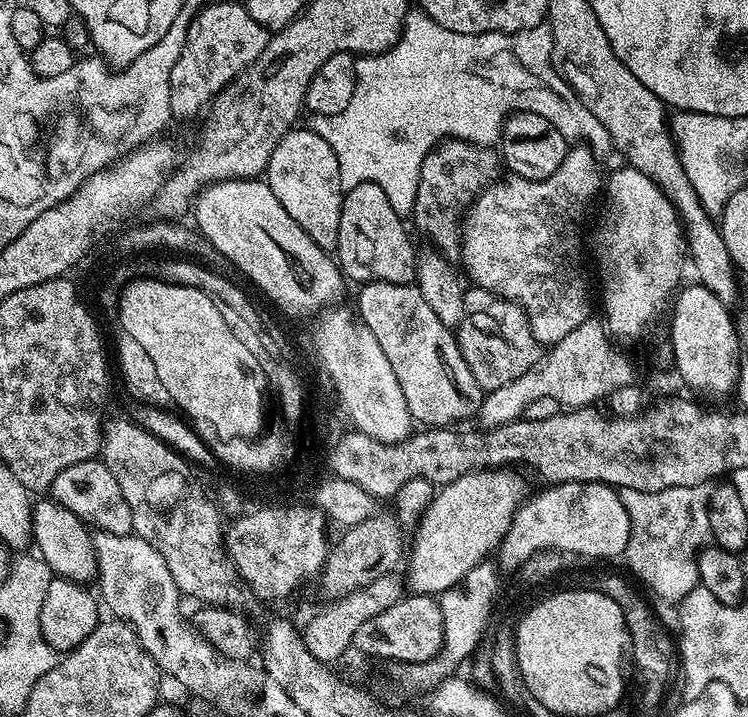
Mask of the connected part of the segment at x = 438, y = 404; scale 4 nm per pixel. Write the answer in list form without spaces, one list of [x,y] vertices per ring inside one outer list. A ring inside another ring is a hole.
[[[374,282],[363,285],[359,289],[360,297],[356,304],[358,315],[370,330],[374,330],[374,338],[378,338],[378,346],[386,353],[390,362],[390,370],[394,370],[394,378],[398,378],[398,386],[402,386],[402,394],[406,394],[406,406],[410,410],[413,421],[424,426],[452,426],[455,420],[468,420],[480,410],[482,396],[480,387],[474,382],[474,374],[466,366],[462,358],[453,329],[442,326],[438,314],[430,310],[426,298],[422,298],[419,287],[412,284],[387,284]]]

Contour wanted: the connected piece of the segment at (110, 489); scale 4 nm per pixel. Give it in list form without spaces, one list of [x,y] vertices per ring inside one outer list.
[[[103,459],[74,462],[74,466],[66,466],[66,470],[54,478],[50,496],[93,529],[123,536],[133,535],[130,506],[126,506],[126,498],[122,498],[122,490],[118,482],[114,482],[114,474],[110,474]]]

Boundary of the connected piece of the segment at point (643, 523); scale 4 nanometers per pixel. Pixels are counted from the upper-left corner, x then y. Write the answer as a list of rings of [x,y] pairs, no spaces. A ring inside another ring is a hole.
[[[699,484],[694,487],[667,487],[660,491],[623,488],[619,493],[631,520],[625,562],[628,562],[635,576],[654,595],[666,602],[678,604],[699,585],[697,556],[711,541],[711,487],[708,484]]]

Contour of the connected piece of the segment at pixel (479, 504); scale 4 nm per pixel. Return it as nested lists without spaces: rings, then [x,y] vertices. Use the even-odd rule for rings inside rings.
[[[507,467],[486,468],[483,472],[466,474],[454,482],[443,485],[437,491],[427,511],[424,512],[423,519],[420,520],[416,530],[416,541],[413,544],[411,541],[410,544],[406,584],[413,593],[439,594],[455,588],[466,573],[474,570],[474,566],[489,559],[499,549],[501,540],[510,530],[516,511],[520,509],[520,505],[530,492],[527,482],[519,474],[521,475],[519,471],[509,470]]]

